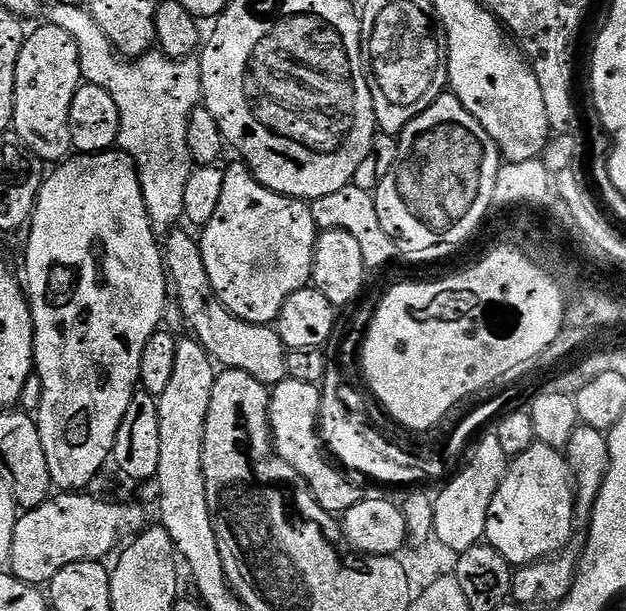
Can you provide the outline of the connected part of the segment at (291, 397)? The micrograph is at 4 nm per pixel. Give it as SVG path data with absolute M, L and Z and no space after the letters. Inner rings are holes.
M286 378L283 382L272 385L269 397L271 448L274 453L277 451L278 458L287 467L294 468L309 483L309 488L323 511L343 514L363 499L363 492L336 468L336 463L329 464L330 457L323 447L323 436L319 431L322 407L321 389L316 384Z

